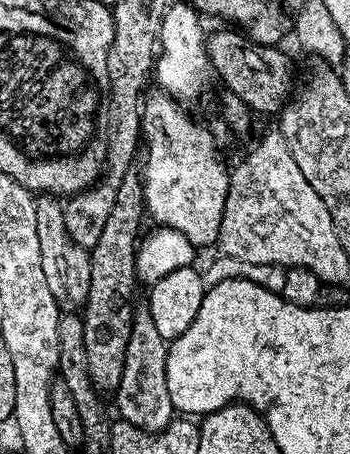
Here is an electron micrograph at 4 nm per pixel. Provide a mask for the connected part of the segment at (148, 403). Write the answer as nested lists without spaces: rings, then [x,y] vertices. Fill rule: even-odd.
[[[139,307],[132,315],[130,342],[126,345],[122,376],[113,392],[120,419],[147,433],[156,434],[174,419],[175,409],[169,397],[167,378],[168,341],[161,336],[148,307]]]

